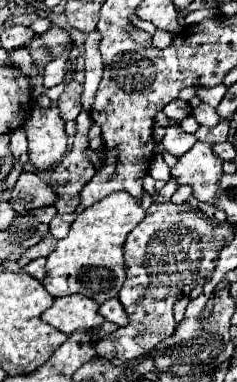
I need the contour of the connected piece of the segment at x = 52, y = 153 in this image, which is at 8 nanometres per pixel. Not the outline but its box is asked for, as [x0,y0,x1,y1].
[24,106,68,170]

